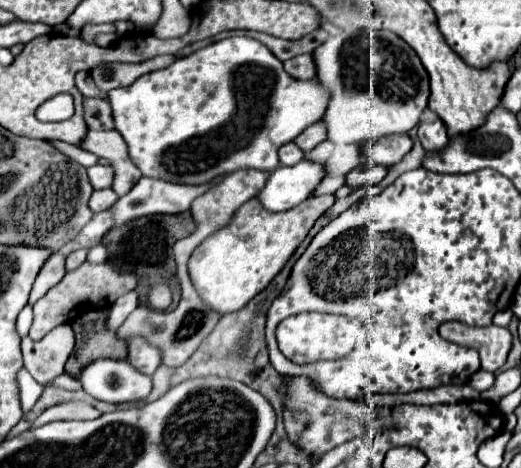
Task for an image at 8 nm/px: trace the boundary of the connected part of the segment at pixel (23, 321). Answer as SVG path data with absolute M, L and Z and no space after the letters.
M24 306L22 312L18 314L18 320L16 320L16 332L20 334L20 338L28 336L30 326L32 326L32 308L30 306Z

